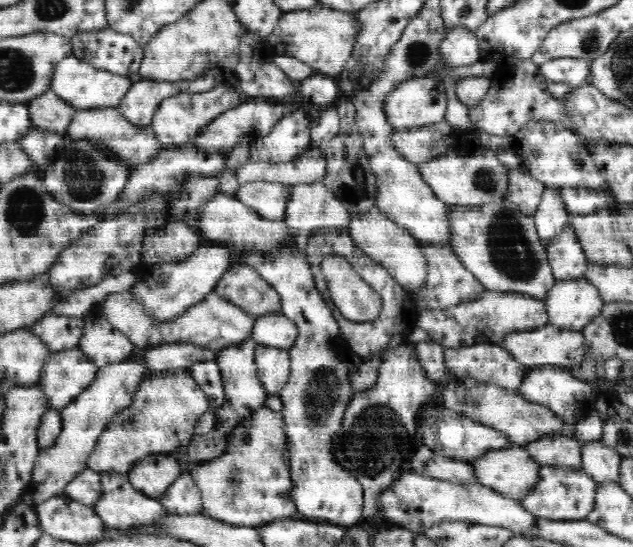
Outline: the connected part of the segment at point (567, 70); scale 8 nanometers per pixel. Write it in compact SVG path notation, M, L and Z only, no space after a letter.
M573 57L550 59L540 65L540 72L549 81L563 82L578 88L589 81L590 62Z

